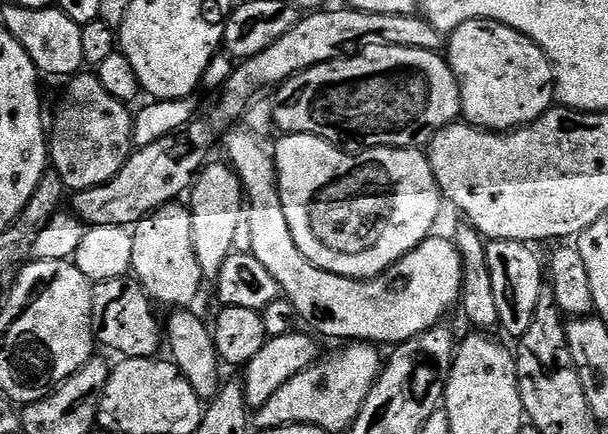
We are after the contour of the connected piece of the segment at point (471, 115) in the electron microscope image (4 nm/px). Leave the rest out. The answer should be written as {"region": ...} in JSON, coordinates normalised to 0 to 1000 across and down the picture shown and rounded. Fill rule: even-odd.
{"region":[[[811,46],[760,51],[734,92],[734,136],[757,200],[757,256],[778,295],[834,304],[877,286],[910,247],[914,189],[898,124],[865,78]]]}

